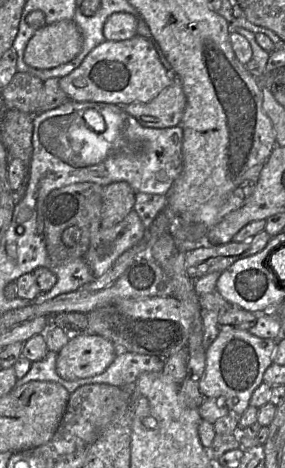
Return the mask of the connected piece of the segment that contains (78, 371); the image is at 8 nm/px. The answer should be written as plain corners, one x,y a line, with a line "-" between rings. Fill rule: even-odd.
91,333
71,334
68,343
57,353
56,372
66,381
76,381
103,373
115,360
118,348
107,338

